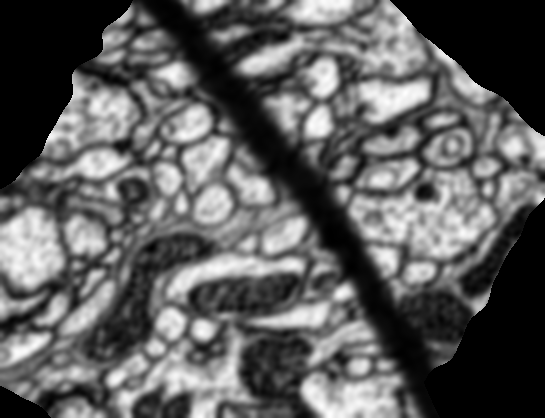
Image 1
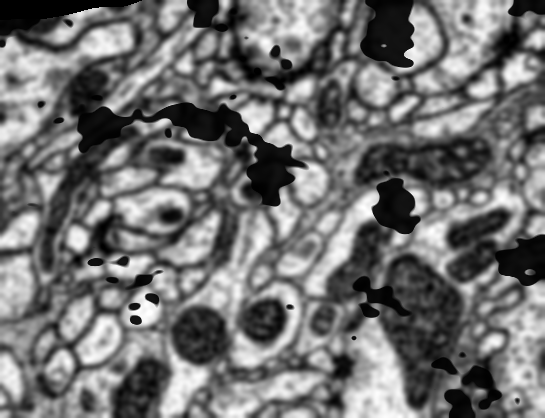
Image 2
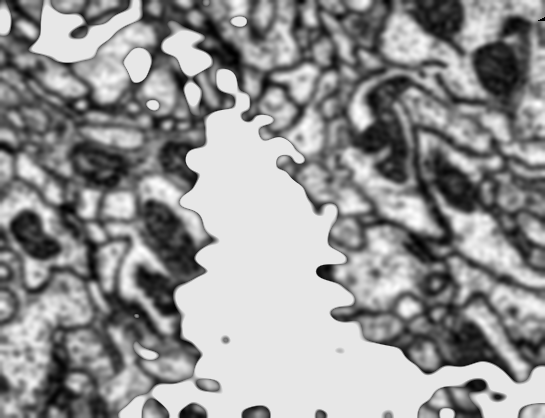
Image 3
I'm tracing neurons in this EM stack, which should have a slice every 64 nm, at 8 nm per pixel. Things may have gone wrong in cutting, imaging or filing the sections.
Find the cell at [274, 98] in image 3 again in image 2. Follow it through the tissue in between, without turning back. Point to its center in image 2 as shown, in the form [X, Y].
[254, 119]

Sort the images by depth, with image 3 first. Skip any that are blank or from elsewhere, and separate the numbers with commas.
3, 1, 2

